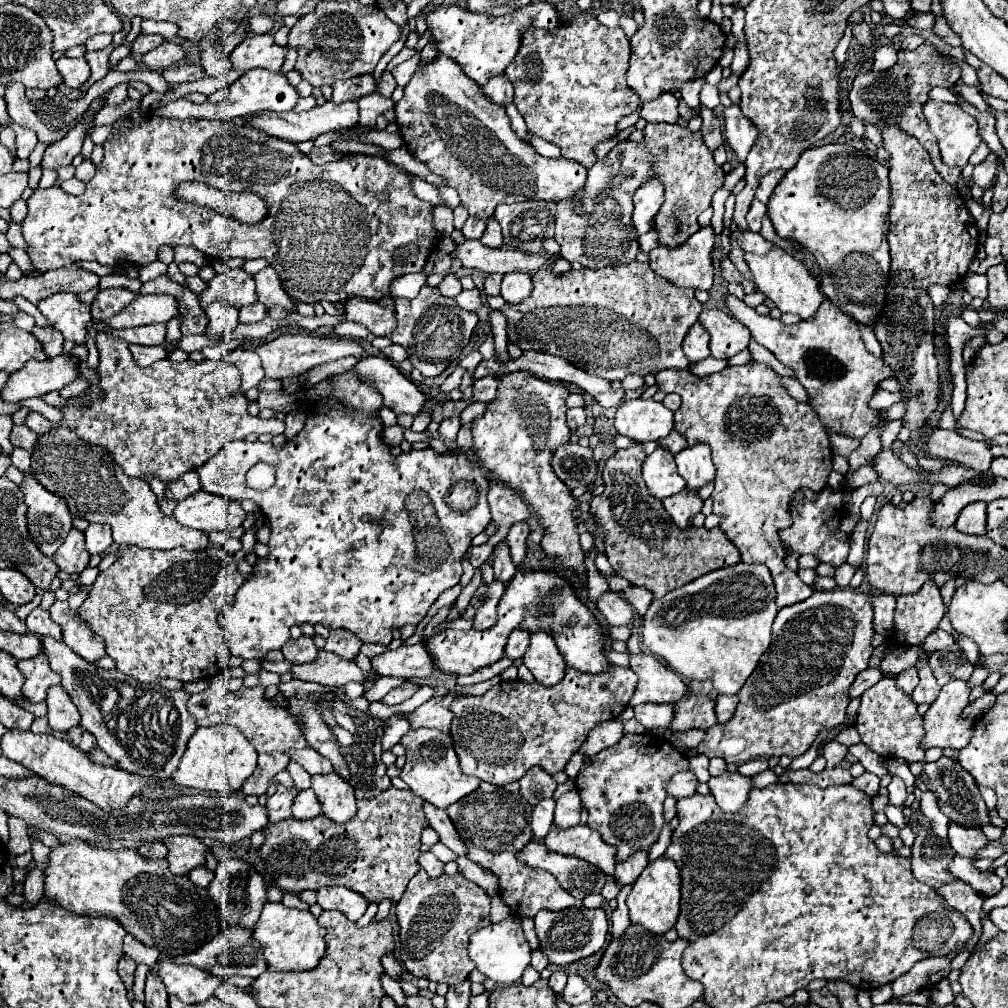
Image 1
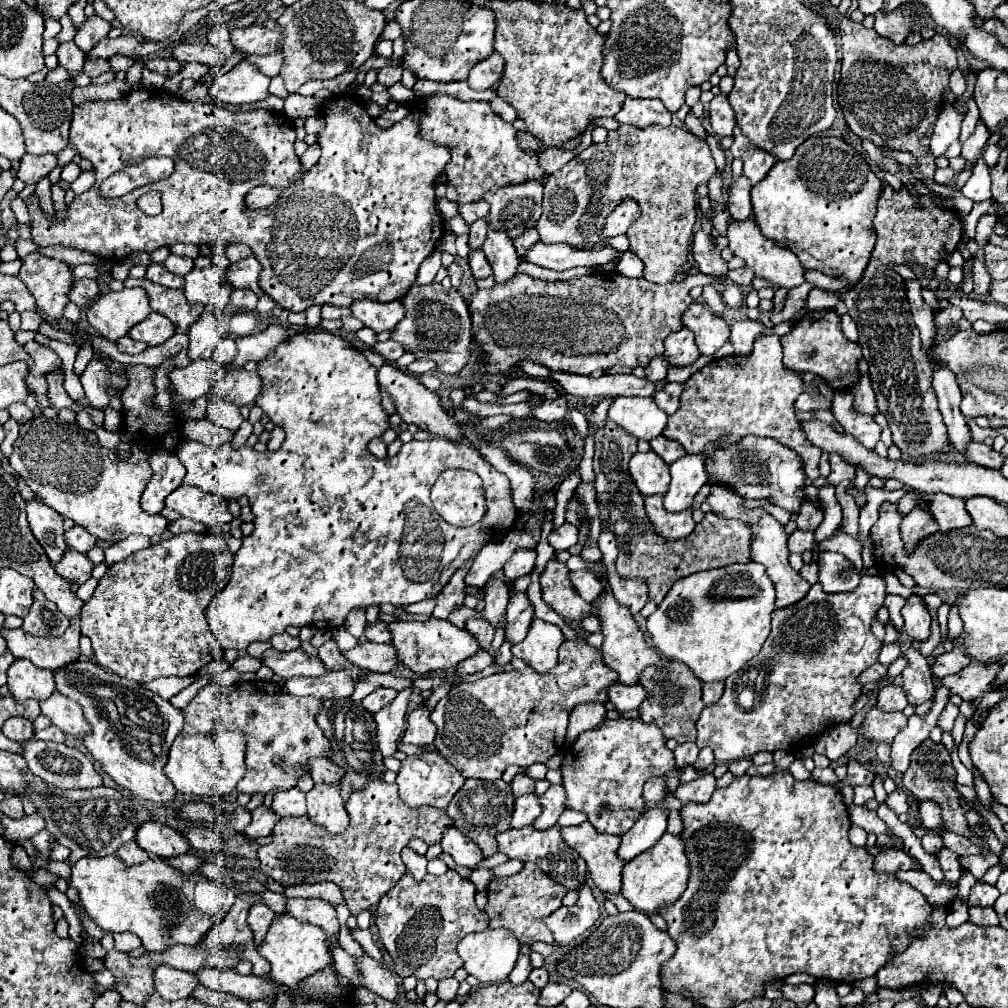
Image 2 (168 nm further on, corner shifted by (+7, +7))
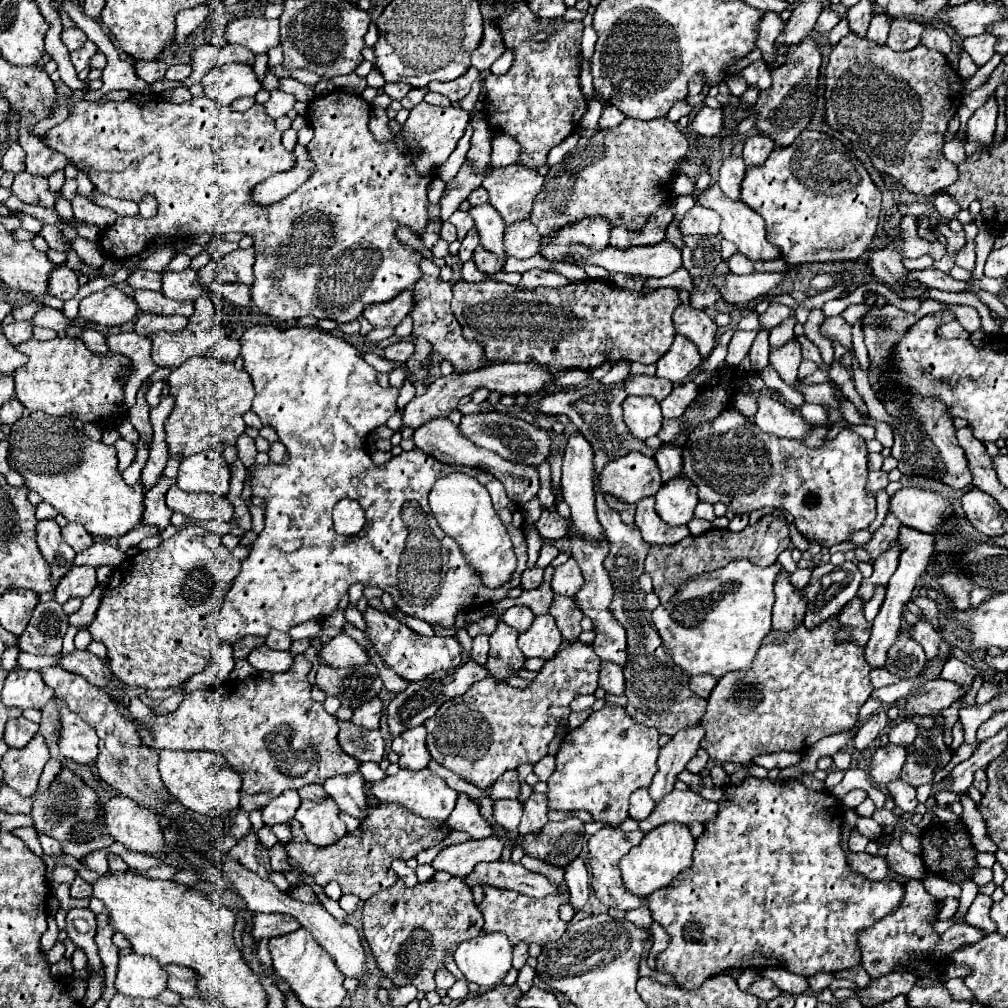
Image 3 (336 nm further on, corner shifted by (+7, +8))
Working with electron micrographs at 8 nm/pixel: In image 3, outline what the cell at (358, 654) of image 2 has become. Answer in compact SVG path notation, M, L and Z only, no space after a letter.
M338 634L332 638L326 646L320 648L320 656L324 662L336 666L336 668L348 668L348 666L360 666L370 662L368 652L348 634Z

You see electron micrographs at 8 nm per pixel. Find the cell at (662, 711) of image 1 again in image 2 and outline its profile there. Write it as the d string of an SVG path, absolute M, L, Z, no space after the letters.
M636 683L636 685L612 685L608 691L608 701L614 703L618 711L628 711L628 709L638 709L640 703L646 699L646 691Z

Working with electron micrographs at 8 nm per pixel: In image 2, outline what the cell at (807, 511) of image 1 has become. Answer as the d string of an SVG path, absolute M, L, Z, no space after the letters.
M822 553L818 565L822 575L818 577L818 583L824 593L846 593L860 583L860 571L852 569L852 563L840 553Z

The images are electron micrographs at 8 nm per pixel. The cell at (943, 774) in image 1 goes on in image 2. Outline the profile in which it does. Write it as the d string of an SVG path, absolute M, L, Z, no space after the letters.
M928 739L928 741L922 741L920 747L916 747L916 753L912 753L910 767L906 769L902 781L904 781L904 787L916 799L932 799L942 807L942 821L946 829L946 825L966 825L964 809L958 805L960 793L954 789L954 779L956 779L956 771L952 767L950 753L942 743L934 743L932 739Z

